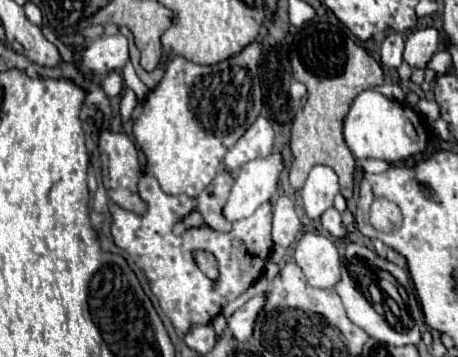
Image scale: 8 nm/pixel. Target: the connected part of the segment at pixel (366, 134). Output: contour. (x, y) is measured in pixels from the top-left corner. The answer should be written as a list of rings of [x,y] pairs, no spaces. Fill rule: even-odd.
[[[368,88],[360,92],[350,106],[350,112],[344,120],[344,140],[354,158],[380,158],[390,164],[398,164],[414,154],[420,154],[420,150],[424,152],[428,136],[424,126],[420,128],[420,116],[412,108],[404,108],[396,100],[390,100],[380,92]],[[420,130],[422,130],[422,146],[420,146]]]

